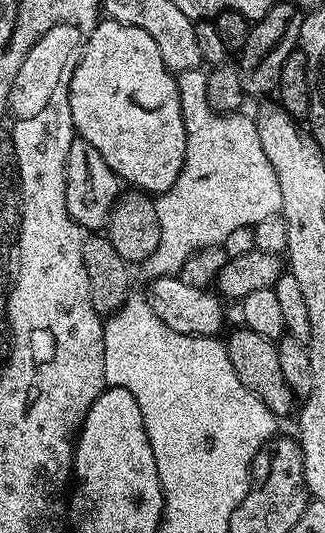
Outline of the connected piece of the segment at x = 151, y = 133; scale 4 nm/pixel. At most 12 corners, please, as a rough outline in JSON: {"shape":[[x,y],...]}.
{"shape":[[102,18],[74,132],[130,188],[175,185],[181,94],[149,33]]}

